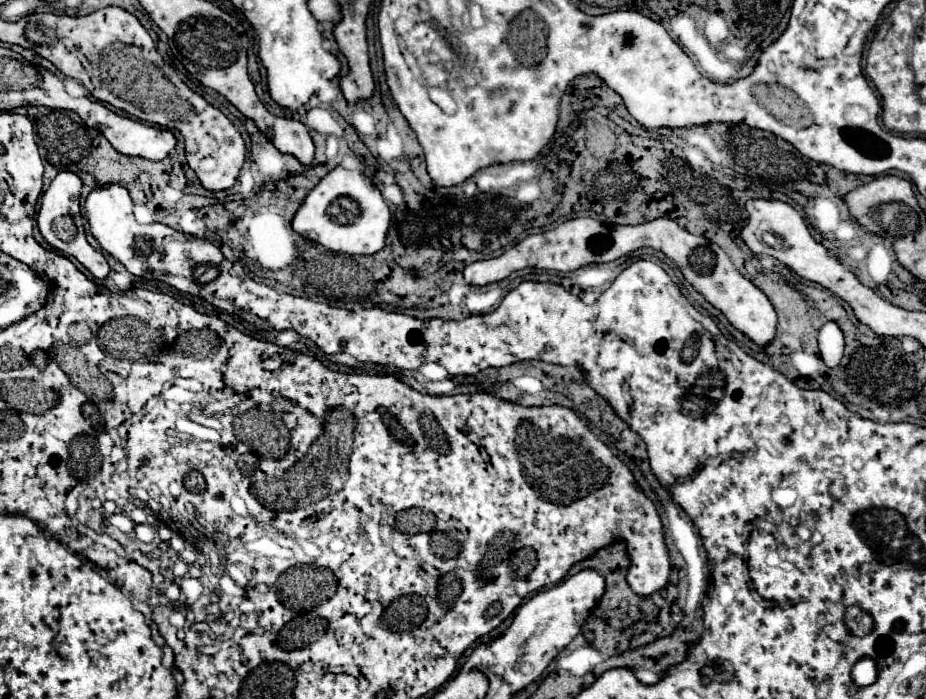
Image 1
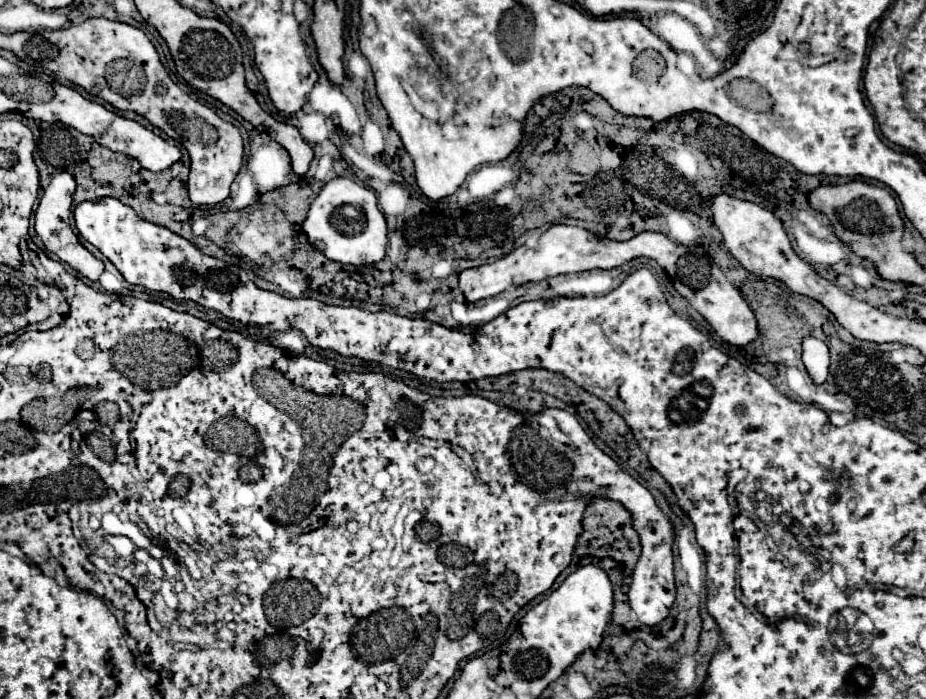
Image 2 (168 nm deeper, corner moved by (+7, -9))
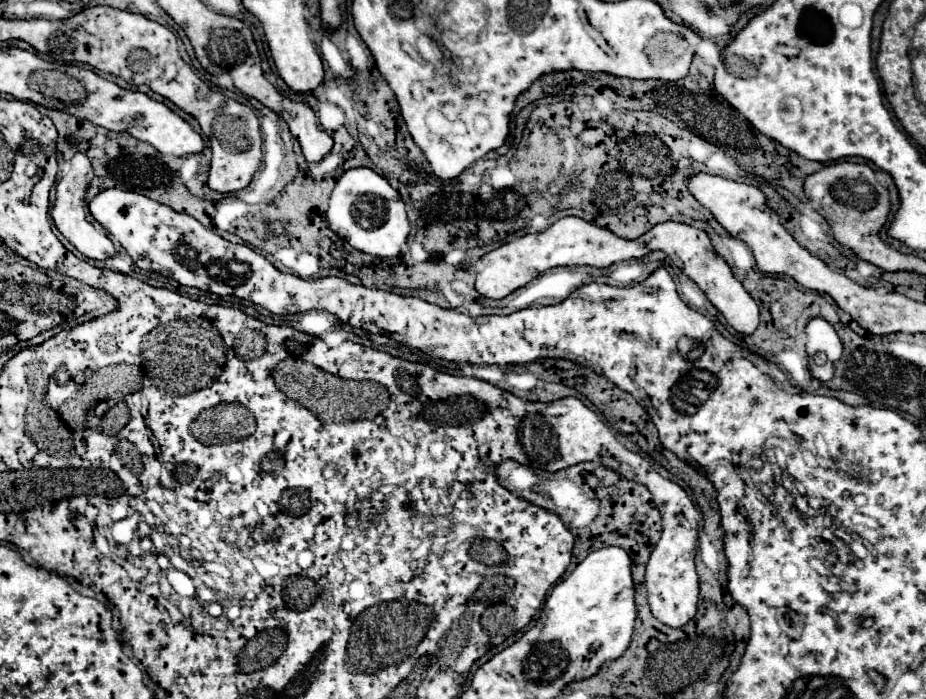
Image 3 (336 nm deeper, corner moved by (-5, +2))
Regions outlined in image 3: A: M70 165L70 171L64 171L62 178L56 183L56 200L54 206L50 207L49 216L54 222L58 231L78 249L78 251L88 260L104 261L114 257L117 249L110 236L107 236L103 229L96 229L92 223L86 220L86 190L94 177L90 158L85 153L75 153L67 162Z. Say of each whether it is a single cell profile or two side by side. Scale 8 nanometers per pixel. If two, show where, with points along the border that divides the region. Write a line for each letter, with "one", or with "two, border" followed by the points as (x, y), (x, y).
A: one

